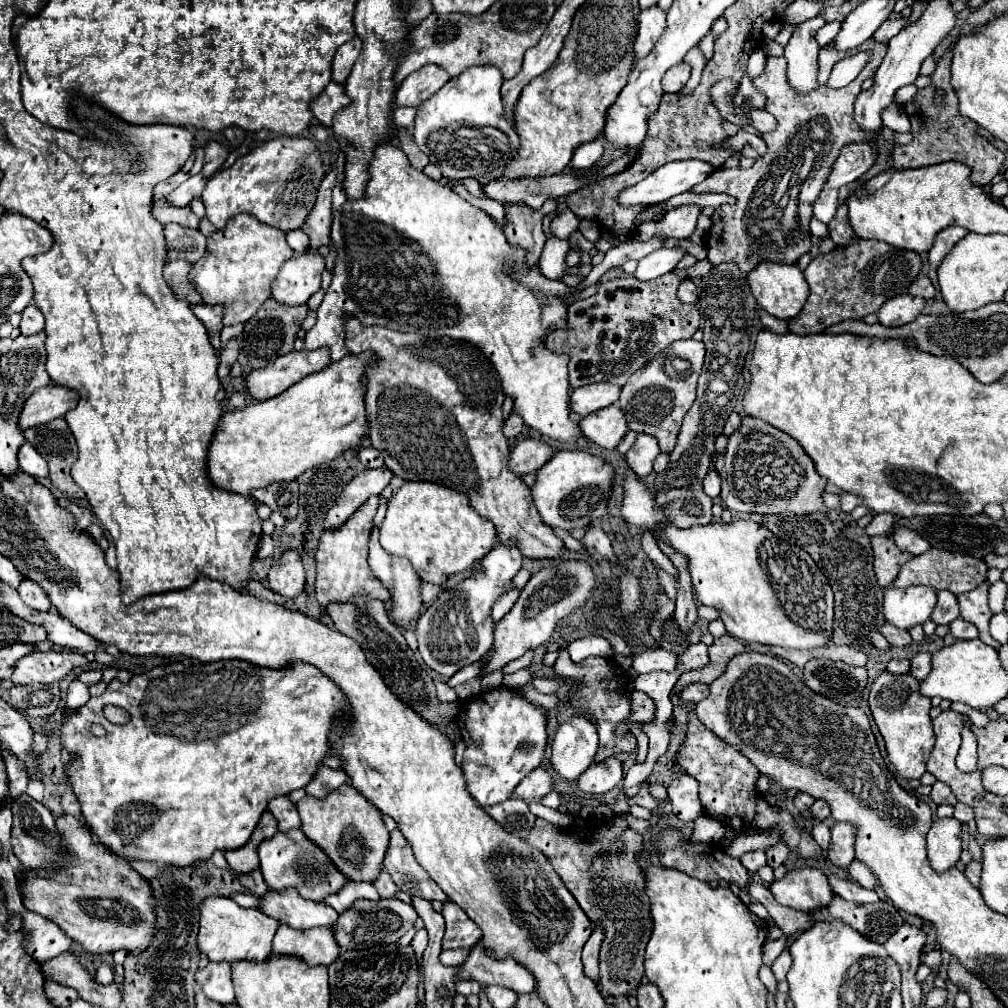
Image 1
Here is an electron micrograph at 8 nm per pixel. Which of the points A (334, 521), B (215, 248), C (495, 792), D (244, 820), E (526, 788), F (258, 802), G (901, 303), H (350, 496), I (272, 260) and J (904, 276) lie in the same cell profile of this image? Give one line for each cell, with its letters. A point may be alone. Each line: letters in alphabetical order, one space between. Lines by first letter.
A H
B I
C
D F
E
G
J

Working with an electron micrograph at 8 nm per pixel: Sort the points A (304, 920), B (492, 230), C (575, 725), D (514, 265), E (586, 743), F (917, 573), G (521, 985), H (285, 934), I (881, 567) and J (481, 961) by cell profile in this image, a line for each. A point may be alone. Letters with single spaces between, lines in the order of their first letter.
A
B D
C E
F
G J
H
I

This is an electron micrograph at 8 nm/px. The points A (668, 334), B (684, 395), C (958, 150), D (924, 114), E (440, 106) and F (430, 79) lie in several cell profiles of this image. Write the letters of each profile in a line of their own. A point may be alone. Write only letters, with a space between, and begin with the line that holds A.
A
B
C D
E
F

